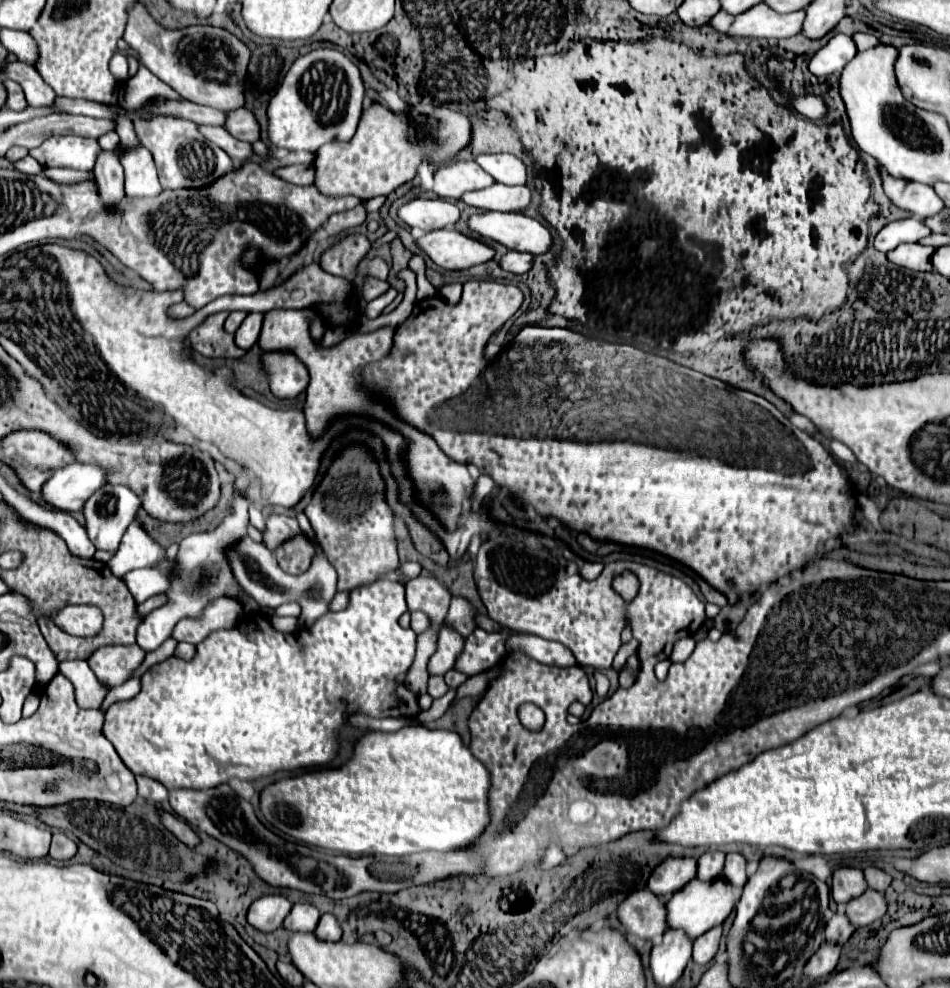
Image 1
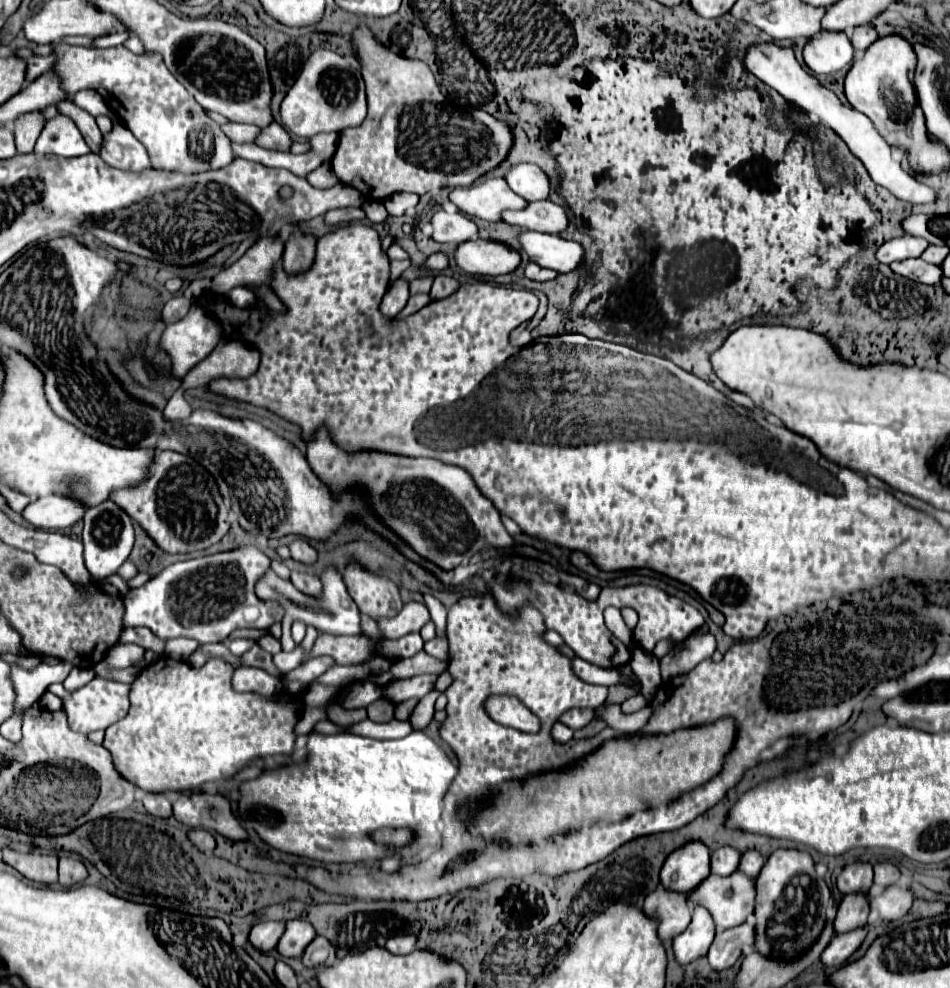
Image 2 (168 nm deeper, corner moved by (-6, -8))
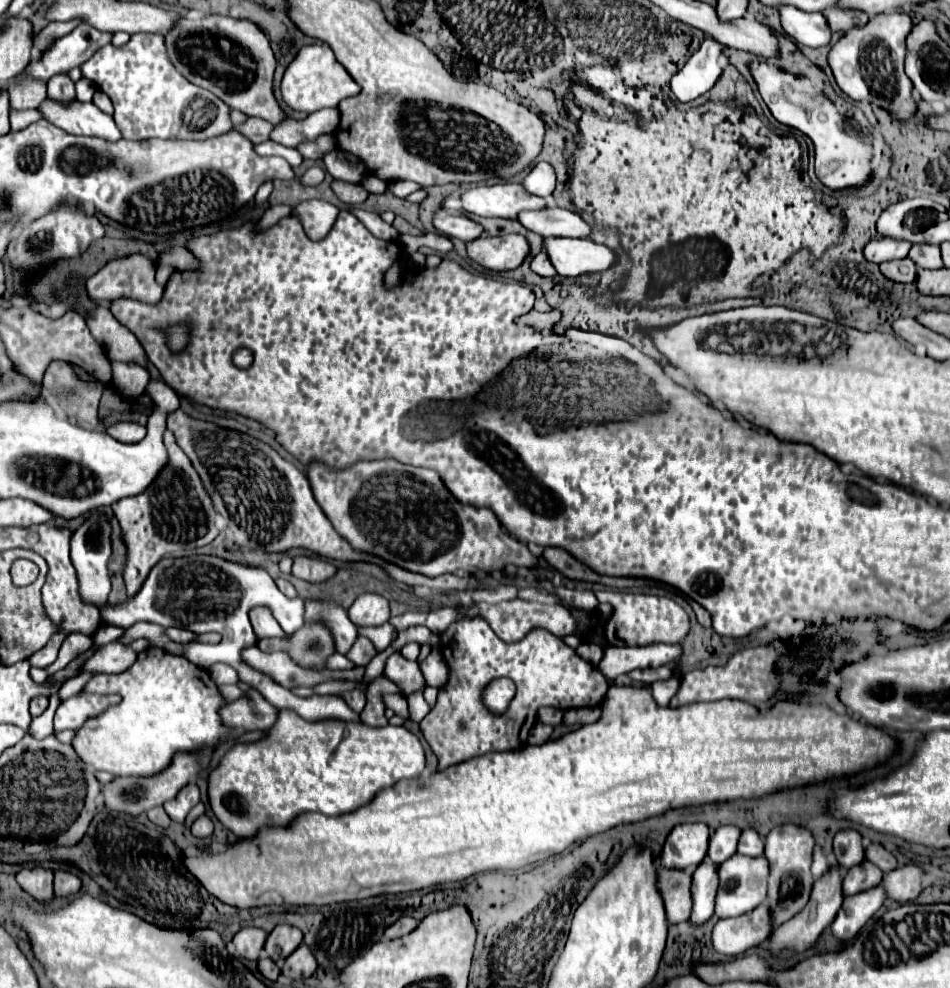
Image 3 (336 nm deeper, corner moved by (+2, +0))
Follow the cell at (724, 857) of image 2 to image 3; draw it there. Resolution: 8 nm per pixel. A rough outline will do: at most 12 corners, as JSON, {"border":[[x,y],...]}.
{"border":[[723,825],[711,835],[707,857],[717,865],[737,851],[741,829]]}

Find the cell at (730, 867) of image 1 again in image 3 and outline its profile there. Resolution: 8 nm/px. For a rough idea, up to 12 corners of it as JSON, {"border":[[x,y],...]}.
{"border":[[755,829],[741,833],[737,853],[763,855],[763,839]]}

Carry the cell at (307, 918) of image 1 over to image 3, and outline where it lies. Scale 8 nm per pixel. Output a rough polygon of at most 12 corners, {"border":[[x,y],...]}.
{"border":[[277,925],[265,951],[281,965],[303,941],[291,925]]}

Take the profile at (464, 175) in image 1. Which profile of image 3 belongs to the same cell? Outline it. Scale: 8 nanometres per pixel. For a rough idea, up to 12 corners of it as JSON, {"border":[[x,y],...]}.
{"border":[[487,183],[461,197],[481,217],[517,219],[547,207],[521,183]]}

